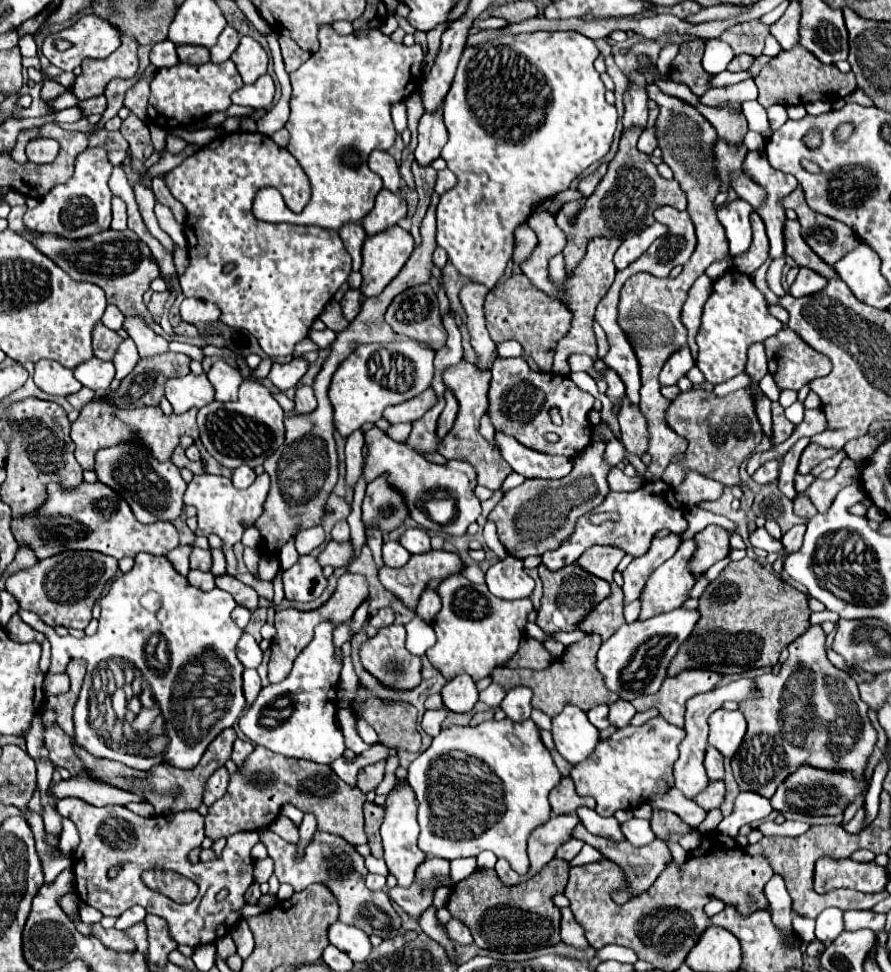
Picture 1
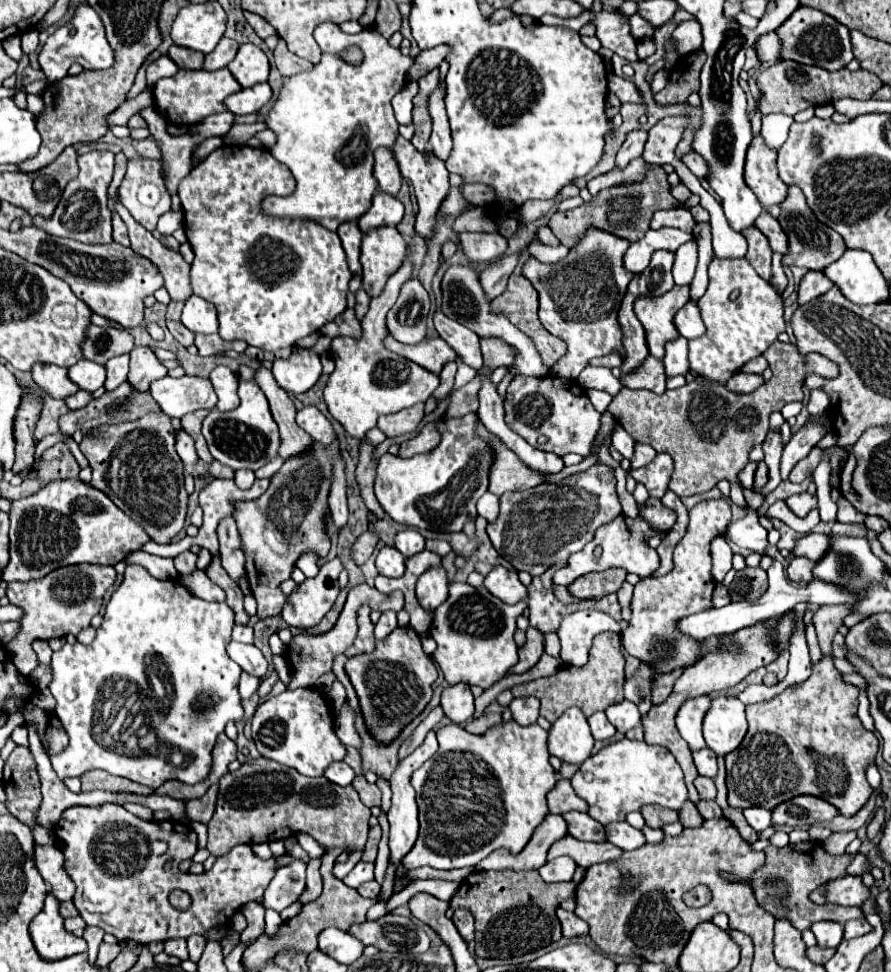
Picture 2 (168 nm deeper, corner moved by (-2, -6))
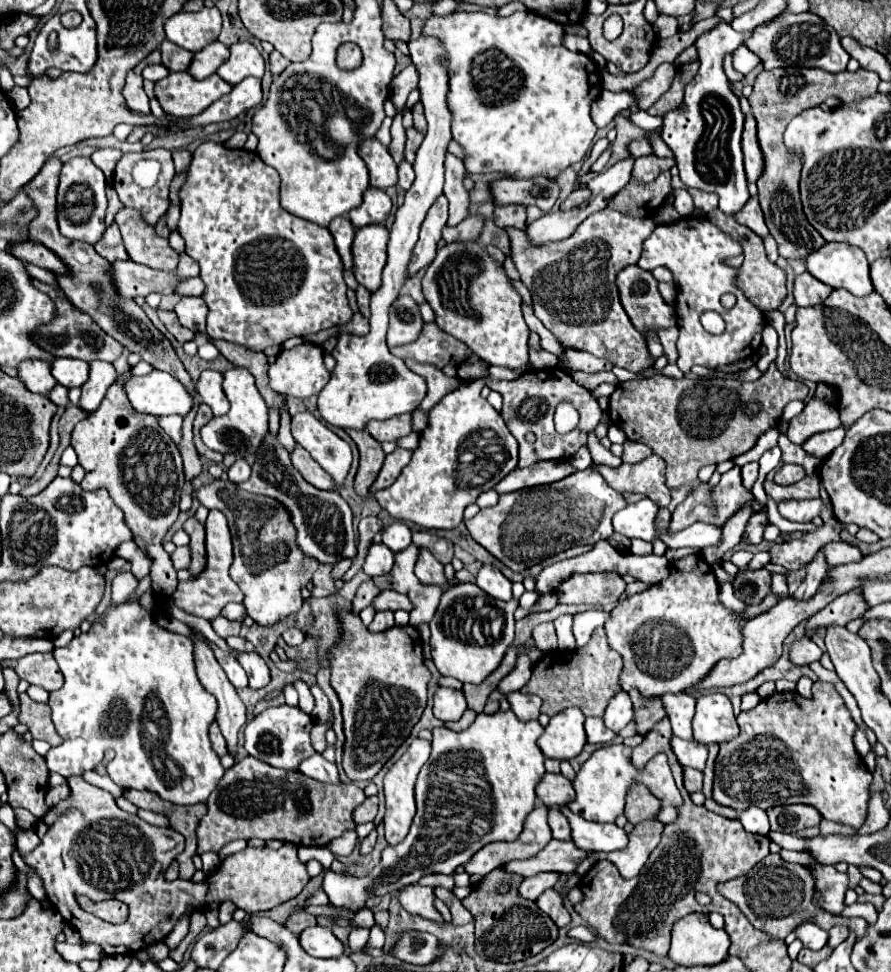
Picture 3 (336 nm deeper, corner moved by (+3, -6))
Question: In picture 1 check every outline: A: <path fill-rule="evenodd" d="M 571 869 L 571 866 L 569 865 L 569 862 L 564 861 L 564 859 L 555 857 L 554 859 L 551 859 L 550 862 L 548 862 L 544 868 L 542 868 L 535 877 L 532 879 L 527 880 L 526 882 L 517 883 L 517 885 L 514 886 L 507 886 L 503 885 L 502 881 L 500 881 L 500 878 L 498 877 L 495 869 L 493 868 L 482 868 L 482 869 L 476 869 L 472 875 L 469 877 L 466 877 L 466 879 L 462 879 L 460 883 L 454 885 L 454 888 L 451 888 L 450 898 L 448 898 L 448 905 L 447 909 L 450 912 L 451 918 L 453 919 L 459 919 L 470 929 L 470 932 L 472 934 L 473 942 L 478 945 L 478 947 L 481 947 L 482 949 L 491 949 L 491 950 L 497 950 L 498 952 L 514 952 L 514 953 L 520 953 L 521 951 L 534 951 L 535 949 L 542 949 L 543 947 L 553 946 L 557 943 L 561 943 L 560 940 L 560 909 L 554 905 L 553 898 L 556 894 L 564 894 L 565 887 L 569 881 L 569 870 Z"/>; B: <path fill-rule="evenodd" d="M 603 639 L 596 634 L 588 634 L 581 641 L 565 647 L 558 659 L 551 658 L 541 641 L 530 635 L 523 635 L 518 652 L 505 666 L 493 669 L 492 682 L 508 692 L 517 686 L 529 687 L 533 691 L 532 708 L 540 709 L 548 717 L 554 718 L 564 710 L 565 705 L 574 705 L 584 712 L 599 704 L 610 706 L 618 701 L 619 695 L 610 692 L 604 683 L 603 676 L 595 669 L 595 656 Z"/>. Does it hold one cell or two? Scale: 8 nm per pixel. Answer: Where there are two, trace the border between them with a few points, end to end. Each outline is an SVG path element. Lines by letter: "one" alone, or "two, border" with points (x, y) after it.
A: one
B: two, border (553, 658), (550, 664), (541, 669), (505, 666)

